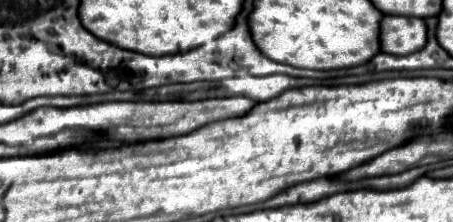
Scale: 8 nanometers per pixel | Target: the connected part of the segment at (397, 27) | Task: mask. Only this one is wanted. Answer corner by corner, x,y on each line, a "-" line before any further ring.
384,16
380,26
382,50
388,54
412,54
428,42
428,28
424,20
406,16

